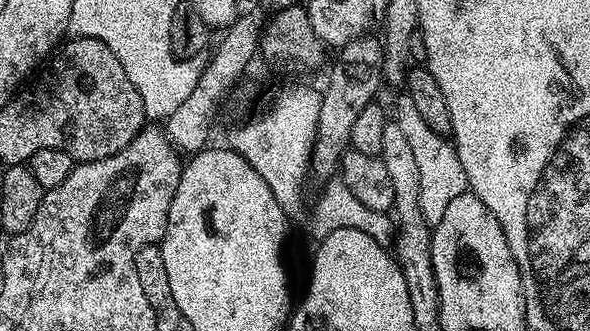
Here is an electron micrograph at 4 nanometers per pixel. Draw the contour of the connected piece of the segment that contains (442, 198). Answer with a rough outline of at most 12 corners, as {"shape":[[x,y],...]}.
{"shape":[[407,93],[393,121],[421,178],[421,216],[434,228],[469,179],[450,137],[425,124]]}

